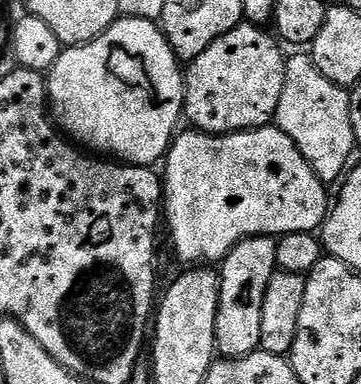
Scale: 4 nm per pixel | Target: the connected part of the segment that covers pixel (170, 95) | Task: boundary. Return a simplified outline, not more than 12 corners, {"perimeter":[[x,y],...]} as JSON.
{"perimeter":[[154,22],[60,50],[49,111],[80,148],[161,170],[183,265],[315,233],[328,184],[274,125],[187,129]]}

